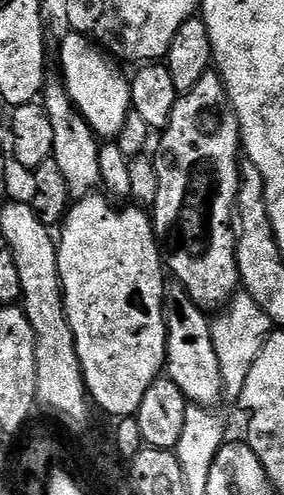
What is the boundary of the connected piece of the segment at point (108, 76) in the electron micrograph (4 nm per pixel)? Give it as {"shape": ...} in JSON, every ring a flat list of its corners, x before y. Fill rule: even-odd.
{"shape":[[73,31,67,34,58,49,58,61,62,64,60,80,66,94,78,109,79,116,90,125,93,134,99,138,106,137,102,139,117,138,126,114,131,112,130,82,114,70,115,62,89,37]]}

